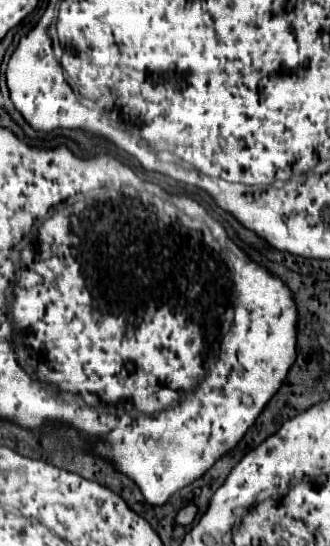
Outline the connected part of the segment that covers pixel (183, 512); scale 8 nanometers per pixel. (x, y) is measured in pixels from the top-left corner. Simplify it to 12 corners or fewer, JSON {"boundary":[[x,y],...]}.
{"boundary":[[196,505],[178,511],[176,523],[190,525],[196,517]]}

